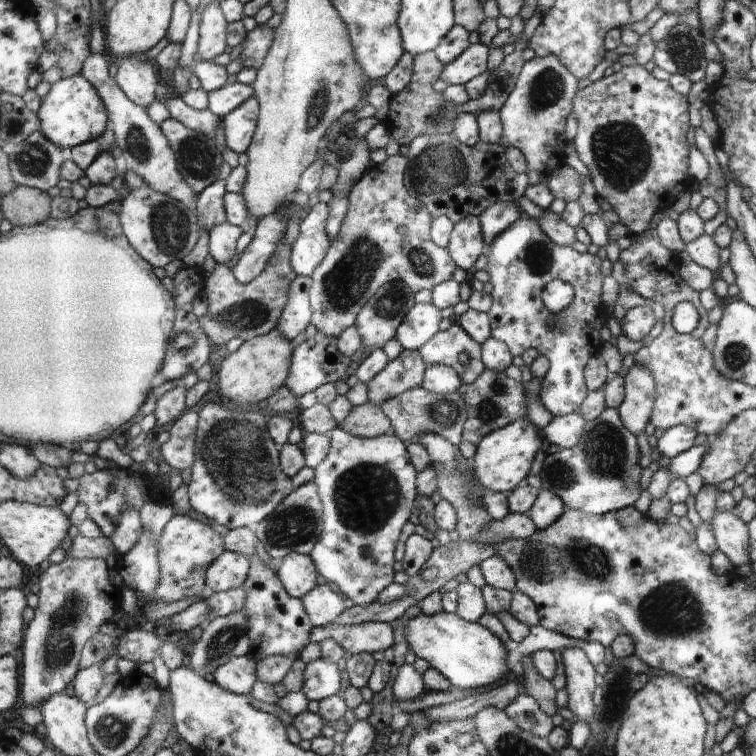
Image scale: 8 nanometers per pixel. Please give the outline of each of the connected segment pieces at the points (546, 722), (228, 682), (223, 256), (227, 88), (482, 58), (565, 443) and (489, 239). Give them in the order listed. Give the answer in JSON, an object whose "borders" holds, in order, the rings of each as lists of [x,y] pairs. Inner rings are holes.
{"borders":[[[[519,694],[514,702],[505,708],[506,714],[516,722],[516,726],[532,736],[547,738],[555,727],[548,716],[530,695]]],[[[248,655],[230,658],[218,666],[213,679],[230,693],[248,695],[258,680],[257,661]]],[[[228,221],[218,224],[214,230],[209,231],[209,248],[217,264],[232,266],[237,253],[236,241],[245,231],[245,228],[230,224]]],[[[226,83],[222,88],[210,93],[210,110],[223,119],[229,112],[236,111],[238,107],[255,96],[253,86],[242,83]]],[[[470,44],[458,59],[444,64],[440,78],[450,85],[465,85],[488,70],[489,51],[490,48],[486,44]]],[[[576,412],[553,417],[543,430],[548,442],[569,449],[580,442],[586,423],[585,418]]],[[[517,200],[514,202],[497,202],[492,207],[486,208],[480,219],[487,246],[489,247],[494,242],[497,234],[510,228],[522,215]]]]}

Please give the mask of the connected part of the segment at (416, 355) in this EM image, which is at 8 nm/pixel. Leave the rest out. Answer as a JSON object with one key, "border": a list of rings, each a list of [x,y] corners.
{"border":[[[403,349],[400,355],[389,362],[380,374],[367,384],[369,400],[381,406],[407,390],[420,387],[427,365],[420,351]]]}

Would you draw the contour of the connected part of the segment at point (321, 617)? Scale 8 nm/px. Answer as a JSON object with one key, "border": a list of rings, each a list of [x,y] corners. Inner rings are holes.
{"border":[[[317,585],[300,600],[313,627],[332,624],[345,610],[340,594],[331,585]]]}

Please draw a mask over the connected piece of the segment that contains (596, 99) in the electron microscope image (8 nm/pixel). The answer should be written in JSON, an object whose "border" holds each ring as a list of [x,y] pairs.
{"border":[[[641,65],[623,66],[611,76],[603,76],[592,82],[590,86],[586,86],[586,88],[577,92],[577,95],[574,96],[574,118],[578,122],[578,130],[572,142],[580,160],[588,168],[598,199],[605,207],[618,214],[620,222],[630,229],[630,235],[636,236],[636,234],[644,233],[646,228],[650,226],[650,220],[652,220],[654,212],[660,210],[664,198],[670,196],[670,200],[672,200],[676,194],[680,194],[686,188],[686,182],[688,182],[688,140],[686,140],[686,132],[690,128],[690,124],[688,124],[688,98],[684,98],[668,81],[656,79],[650,71]]]}

